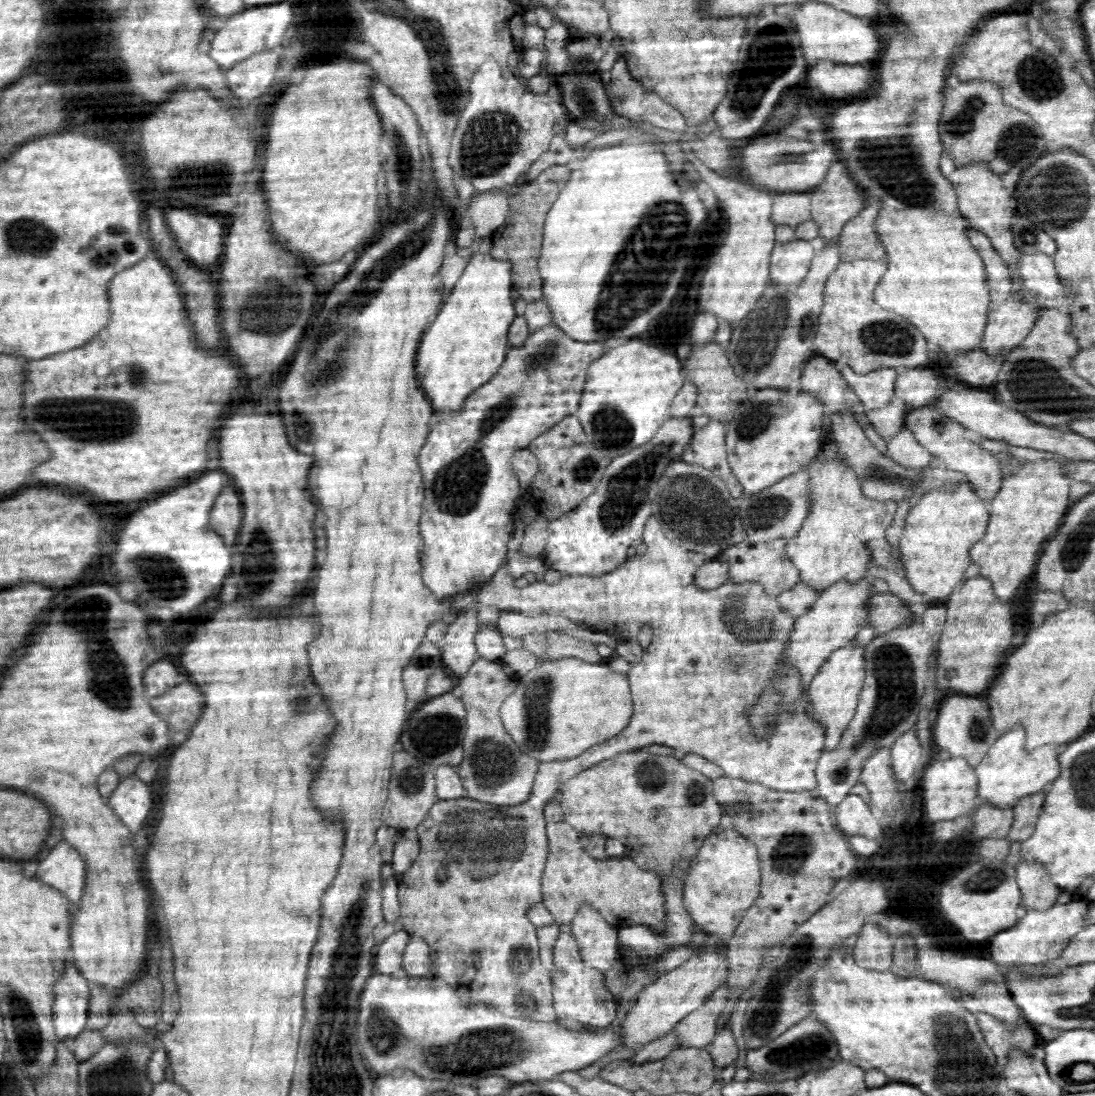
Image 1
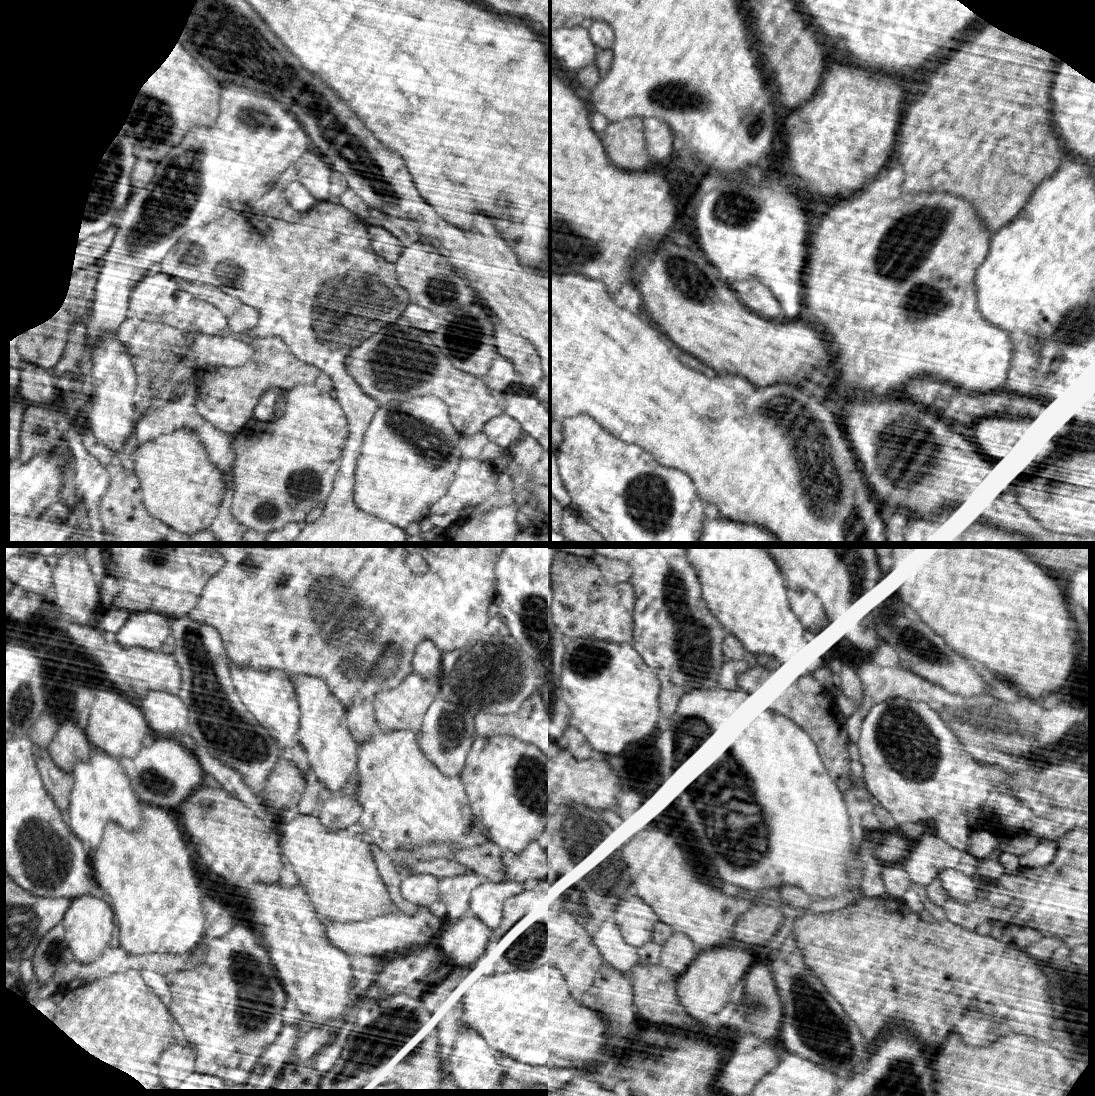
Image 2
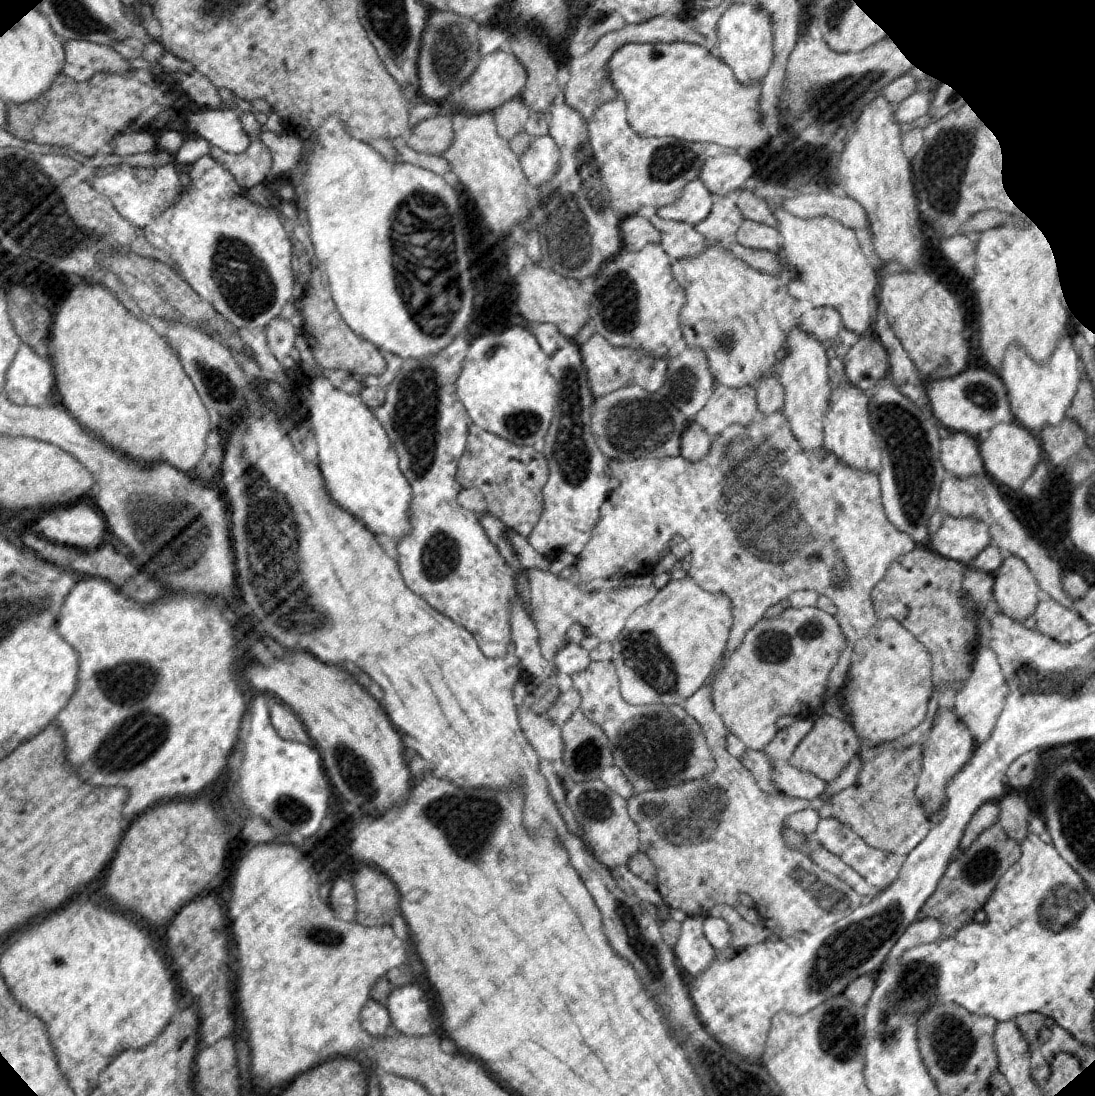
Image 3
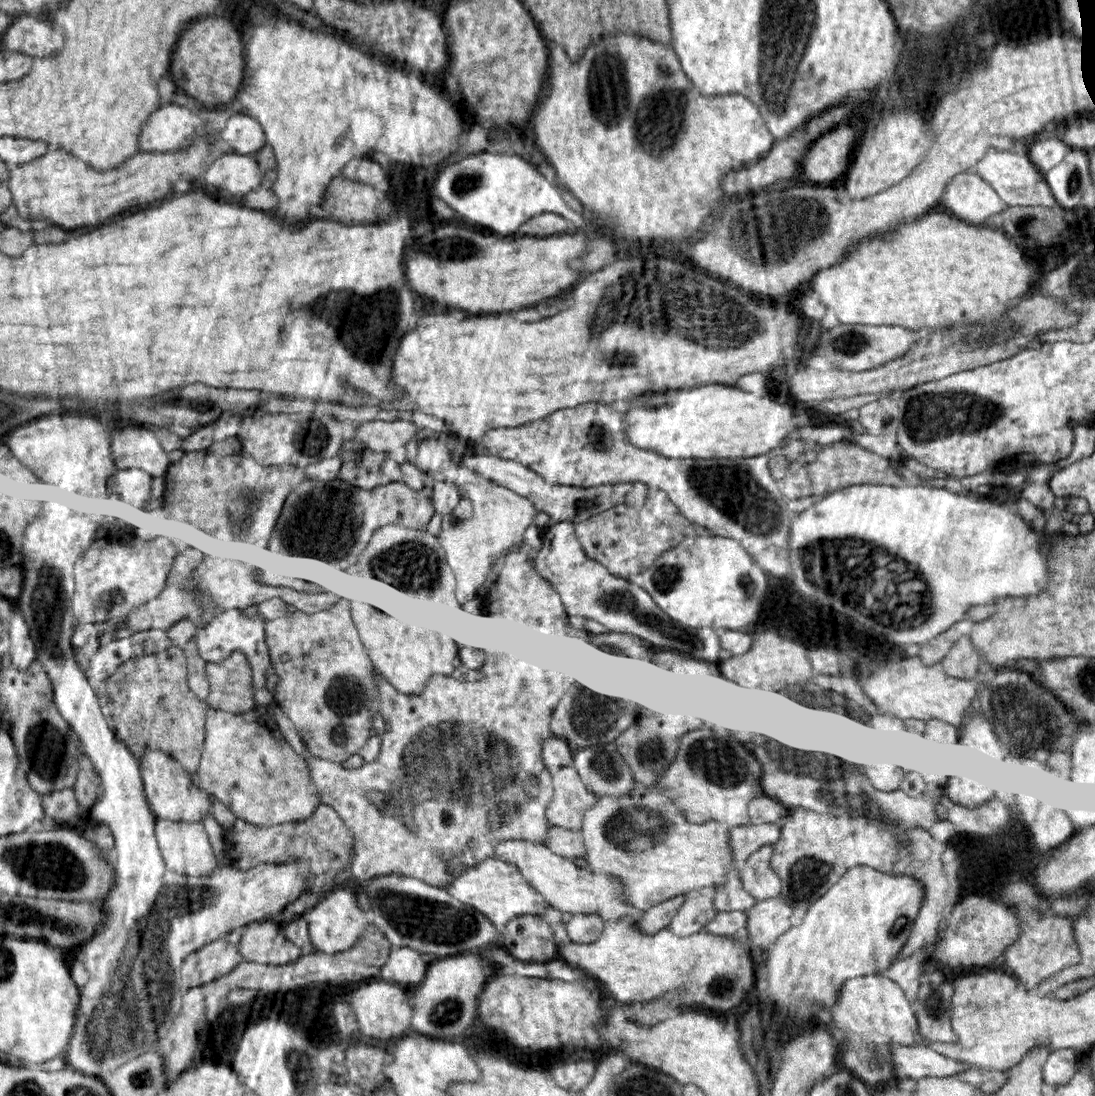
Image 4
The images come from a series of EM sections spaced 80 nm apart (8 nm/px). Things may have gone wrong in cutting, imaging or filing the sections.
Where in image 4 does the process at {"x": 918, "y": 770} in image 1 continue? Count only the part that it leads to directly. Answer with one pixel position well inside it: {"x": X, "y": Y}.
{"x": 406, "y": 970}

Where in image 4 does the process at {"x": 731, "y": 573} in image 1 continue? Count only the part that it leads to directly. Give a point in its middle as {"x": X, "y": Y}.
{"x": 573, "y": 800}

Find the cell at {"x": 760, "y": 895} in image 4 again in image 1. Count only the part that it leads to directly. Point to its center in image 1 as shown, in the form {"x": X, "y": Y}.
{"x": 876, "y": 389}

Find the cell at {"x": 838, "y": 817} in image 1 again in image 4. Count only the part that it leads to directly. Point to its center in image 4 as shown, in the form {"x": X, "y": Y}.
{"x": 337, "y": 924}

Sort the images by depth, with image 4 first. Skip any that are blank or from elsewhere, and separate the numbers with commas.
4, 3, 2, 1

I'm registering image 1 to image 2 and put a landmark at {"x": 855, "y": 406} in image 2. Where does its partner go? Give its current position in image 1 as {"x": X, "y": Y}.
{"x": 263, "y": 371}

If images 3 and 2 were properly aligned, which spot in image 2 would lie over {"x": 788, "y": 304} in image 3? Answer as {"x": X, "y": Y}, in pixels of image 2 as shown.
{"x": 371, "y": 829}

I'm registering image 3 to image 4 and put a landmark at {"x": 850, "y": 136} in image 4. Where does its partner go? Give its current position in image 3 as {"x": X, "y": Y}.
{"x": 44, "y": 511}

